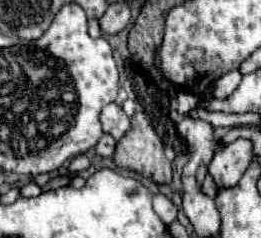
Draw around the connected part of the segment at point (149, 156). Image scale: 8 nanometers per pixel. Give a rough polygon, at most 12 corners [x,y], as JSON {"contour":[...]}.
{"contour":[[140,107],[114,163],[158,185],[172,181],[164,145]]}

